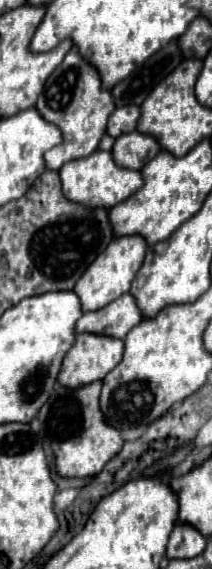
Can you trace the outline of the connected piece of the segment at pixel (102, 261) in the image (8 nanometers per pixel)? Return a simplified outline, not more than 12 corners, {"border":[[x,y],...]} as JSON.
{"border":[[114,238],[74,286],[84,312],[128,292],[146,246]]}

